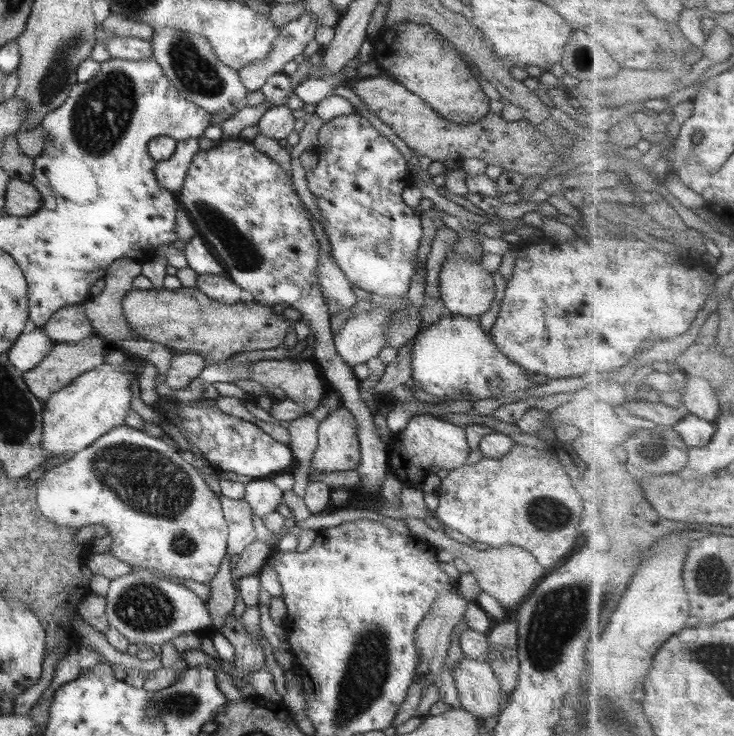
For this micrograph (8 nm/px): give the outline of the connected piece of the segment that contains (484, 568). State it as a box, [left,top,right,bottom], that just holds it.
[463,546,548,608]

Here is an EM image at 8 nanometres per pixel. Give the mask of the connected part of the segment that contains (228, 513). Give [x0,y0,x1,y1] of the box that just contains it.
[219,495,257,556]

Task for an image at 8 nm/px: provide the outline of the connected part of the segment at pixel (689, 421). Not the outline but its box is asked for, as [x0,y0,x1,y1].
[674,413,718,449]

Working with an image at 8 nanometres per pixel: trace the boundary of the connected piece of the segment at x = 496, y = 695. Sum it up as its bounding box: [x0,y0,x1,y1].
[452,656,502,720]

